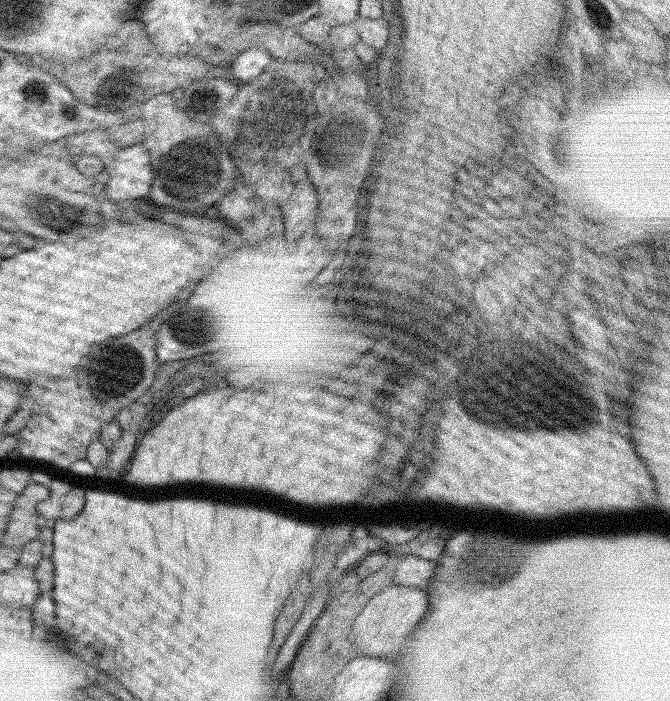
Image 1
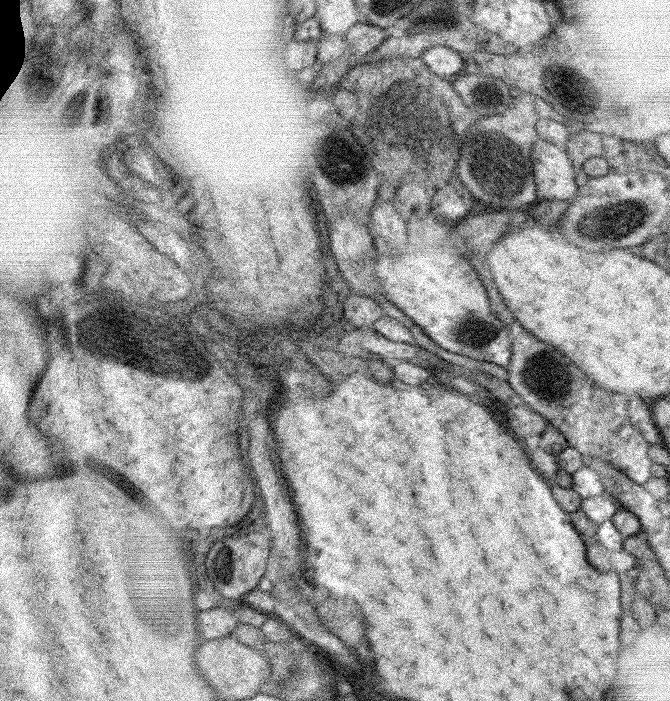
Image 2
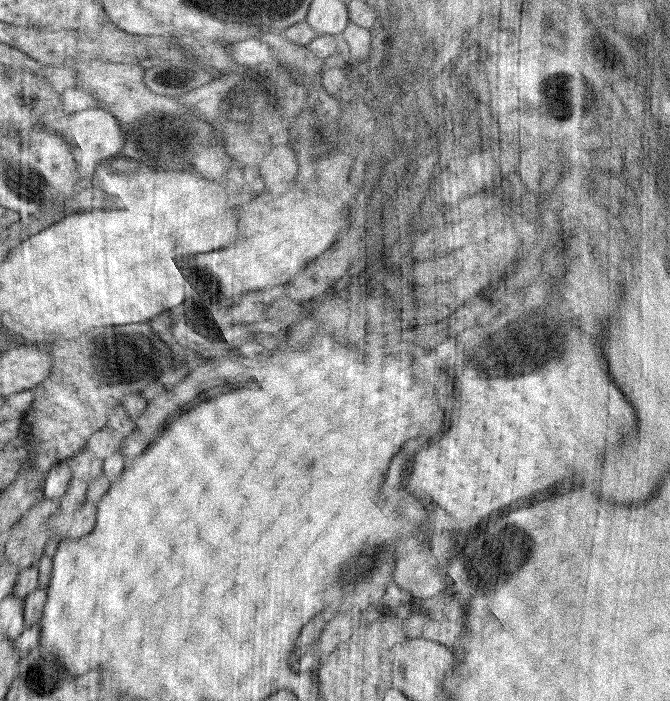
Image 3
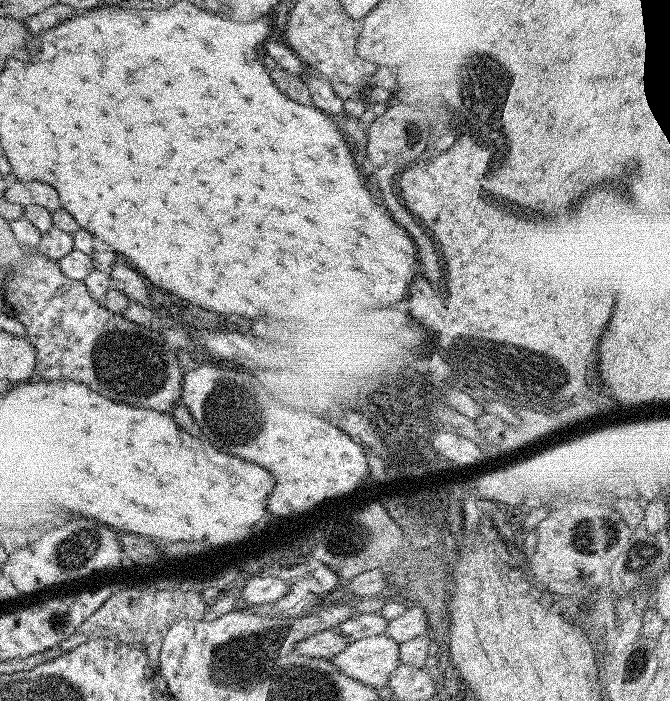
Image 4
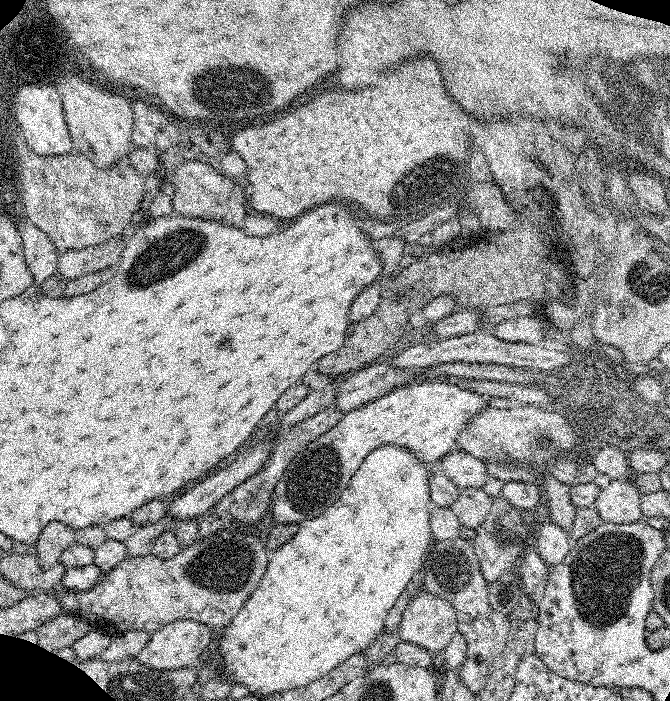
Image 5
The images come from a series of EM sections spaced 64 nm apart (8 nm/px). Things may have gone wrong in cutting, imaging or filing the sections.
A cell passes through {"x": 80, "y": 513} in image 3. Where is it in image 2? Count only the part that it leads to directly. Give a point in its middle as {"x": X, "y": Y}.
{"x": 606, "y": 562}

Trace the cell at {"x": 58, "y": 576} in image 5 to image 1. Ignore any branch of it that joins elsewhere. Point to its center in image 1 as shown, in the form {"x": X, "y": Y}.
{"x": 22, "y": 528}

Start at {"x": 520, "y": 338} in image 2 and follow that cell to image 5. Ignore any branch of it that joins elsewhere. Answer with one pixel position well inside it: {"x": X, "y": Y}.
{"x": 205, "y": 584}

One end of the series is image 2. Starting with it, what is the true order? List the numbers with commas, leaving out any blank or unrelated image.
2, 1, 4, 3, 5

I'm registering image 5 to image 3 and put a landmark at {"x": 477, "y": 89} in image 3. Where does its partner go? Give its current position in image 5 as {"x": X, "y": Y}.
{"x": 625, "y": 349}

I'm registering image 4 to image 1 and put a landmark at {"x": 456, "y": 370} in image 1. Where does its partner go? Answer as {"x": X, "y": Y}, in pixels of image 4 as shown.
{"x": 448, "y": 368}

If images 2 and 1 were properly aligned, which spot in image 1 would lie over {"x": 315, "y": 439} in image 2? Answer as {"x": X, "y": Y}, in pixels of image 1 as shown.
{"x": 324, "y": 460}

